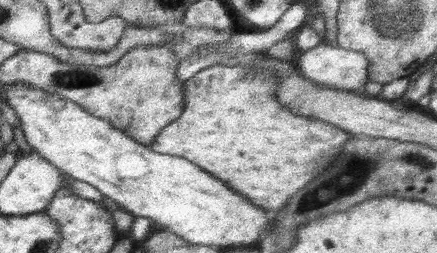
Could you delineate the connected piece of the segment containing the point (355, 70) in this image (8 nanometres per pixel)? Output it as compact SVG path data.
M327 41L302 52L296 64L296 70L306 79L334 89L360 92L370 81L365 54L338 46L334 48Z

